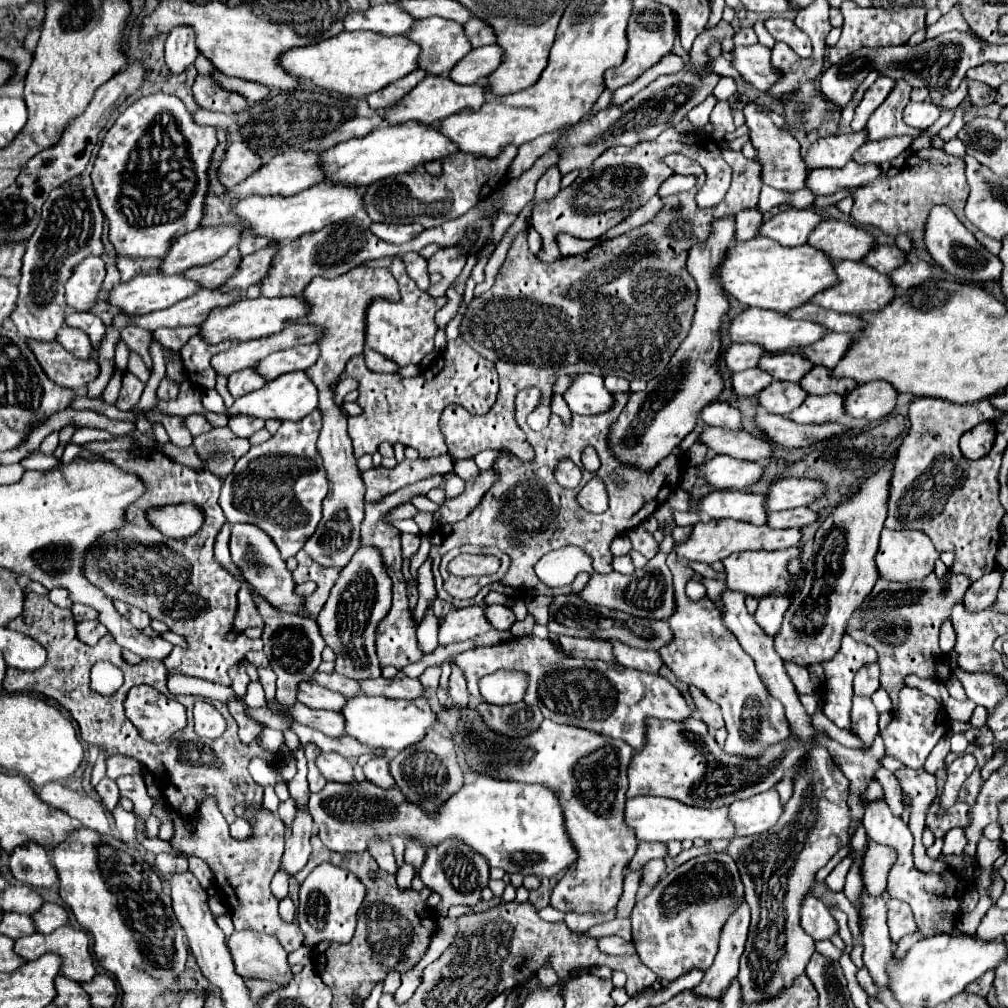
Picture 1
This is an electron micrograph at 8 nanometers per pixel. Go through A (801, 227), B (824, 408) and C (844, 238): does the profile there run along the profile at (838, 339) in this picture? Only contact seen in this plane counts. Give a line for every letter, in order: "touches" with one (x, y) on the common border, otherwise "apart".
A: apart
B: apart
C: apart

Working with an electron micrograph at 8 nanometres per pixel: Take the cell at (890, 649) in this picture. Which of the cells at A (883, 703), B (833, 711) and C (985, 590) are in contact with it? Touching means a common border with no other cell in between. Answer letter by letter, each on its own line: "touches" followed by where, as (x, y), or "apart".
A: touches (888, 696)
B: touches (865, 643)
C: touches (966, 591)

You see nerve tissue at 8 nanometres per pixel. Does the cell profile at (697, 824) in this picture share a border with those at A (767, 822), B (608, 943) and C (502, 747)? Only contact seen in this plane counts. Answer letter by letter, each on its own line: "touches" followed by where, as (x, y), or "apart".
A: touches (732, 821)
B: apart
C: touches (629, 824)

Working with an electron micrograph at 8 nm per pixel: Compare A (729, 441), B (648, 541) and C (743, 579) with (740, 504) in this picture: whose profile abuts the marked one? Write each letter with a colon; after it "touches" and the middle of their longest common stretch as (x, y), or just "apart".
A: apart
B: apart
C: apart

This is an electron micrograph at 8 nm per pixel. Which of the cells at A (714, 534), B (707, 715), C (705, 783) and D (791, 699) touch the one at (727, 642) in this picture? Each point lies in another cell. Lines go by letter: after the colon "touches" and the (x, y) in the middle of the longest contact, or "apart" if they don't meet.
A: touches (677, 556)
B: touches (711, 700)
C: touches (756, 753)
D: touches (758, 672)

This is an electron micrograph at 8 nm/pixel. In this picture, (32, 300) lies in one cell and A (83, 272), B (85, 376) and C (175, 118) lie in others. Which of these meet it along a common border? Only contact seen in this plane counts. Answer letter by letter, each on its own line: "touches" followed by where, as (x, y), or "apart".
A: touches (70, 277)
B: touches (41, 340)
C: touches (98, 200)

